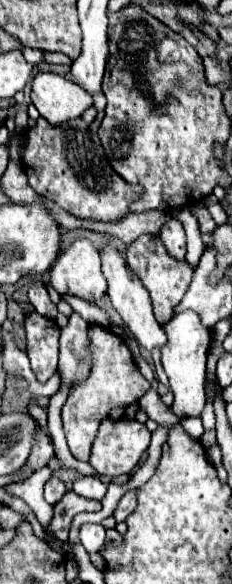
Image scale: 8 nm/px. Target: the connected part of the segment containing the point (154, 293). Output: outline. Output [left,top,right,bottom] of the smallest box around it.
[126,234,194,324]

